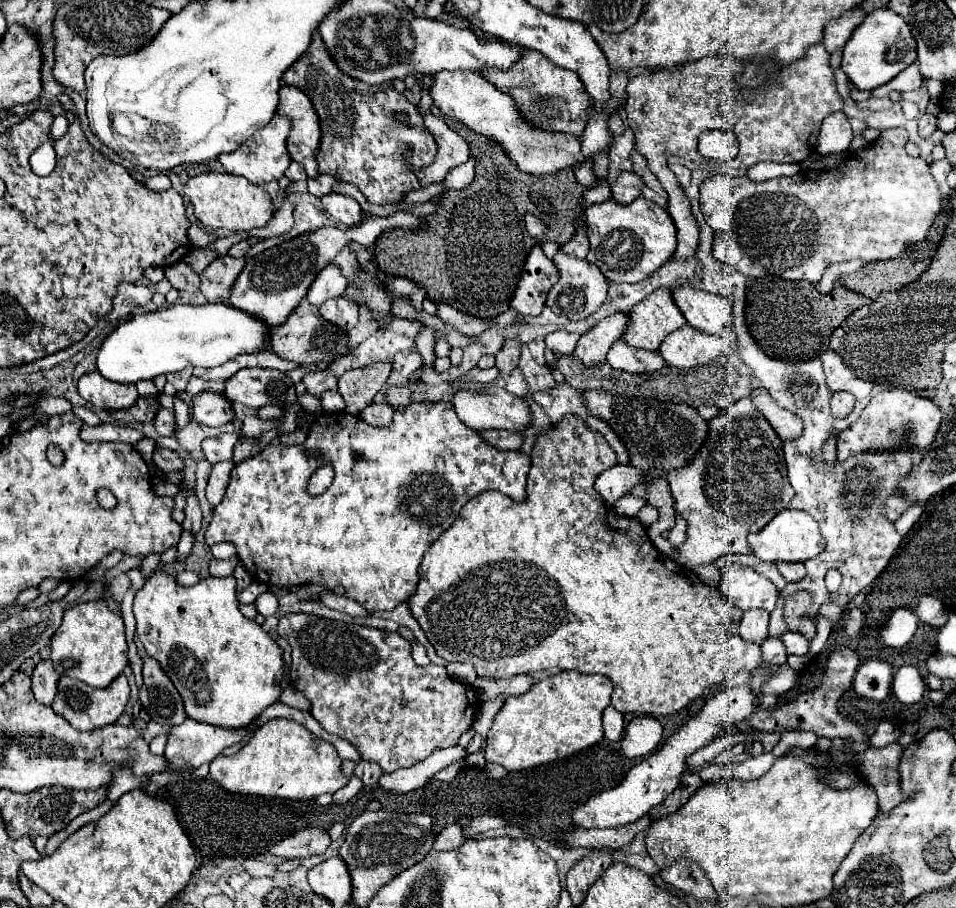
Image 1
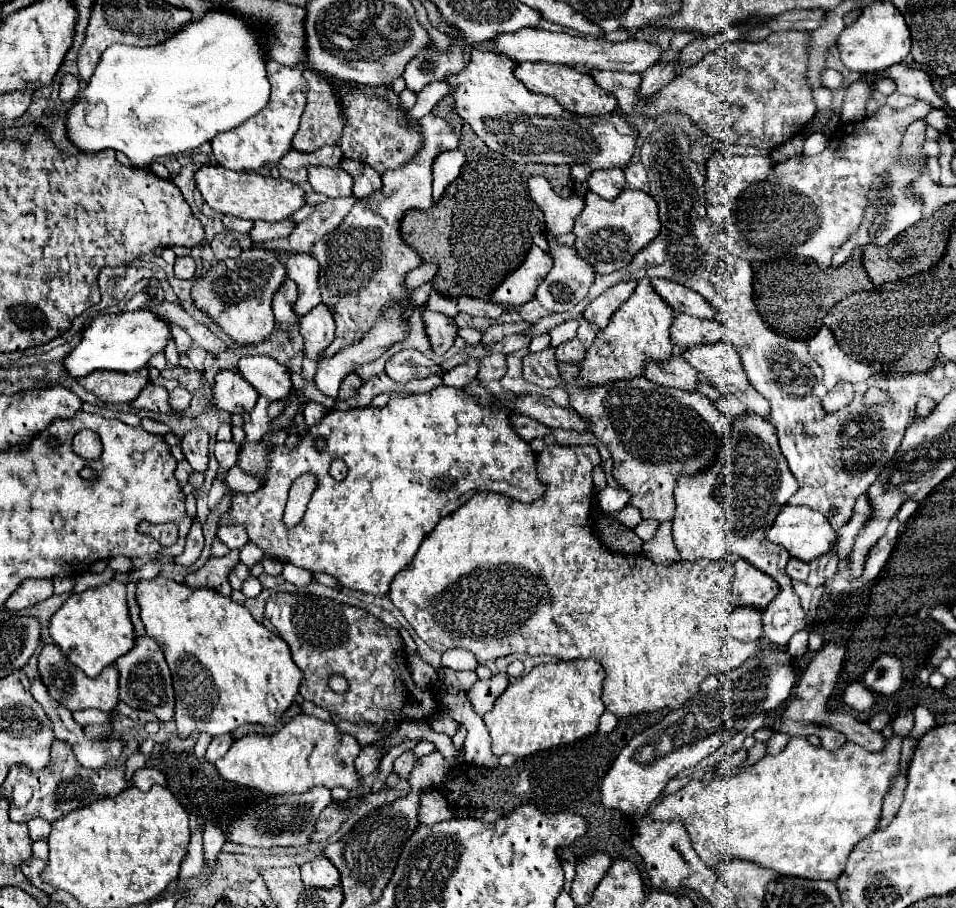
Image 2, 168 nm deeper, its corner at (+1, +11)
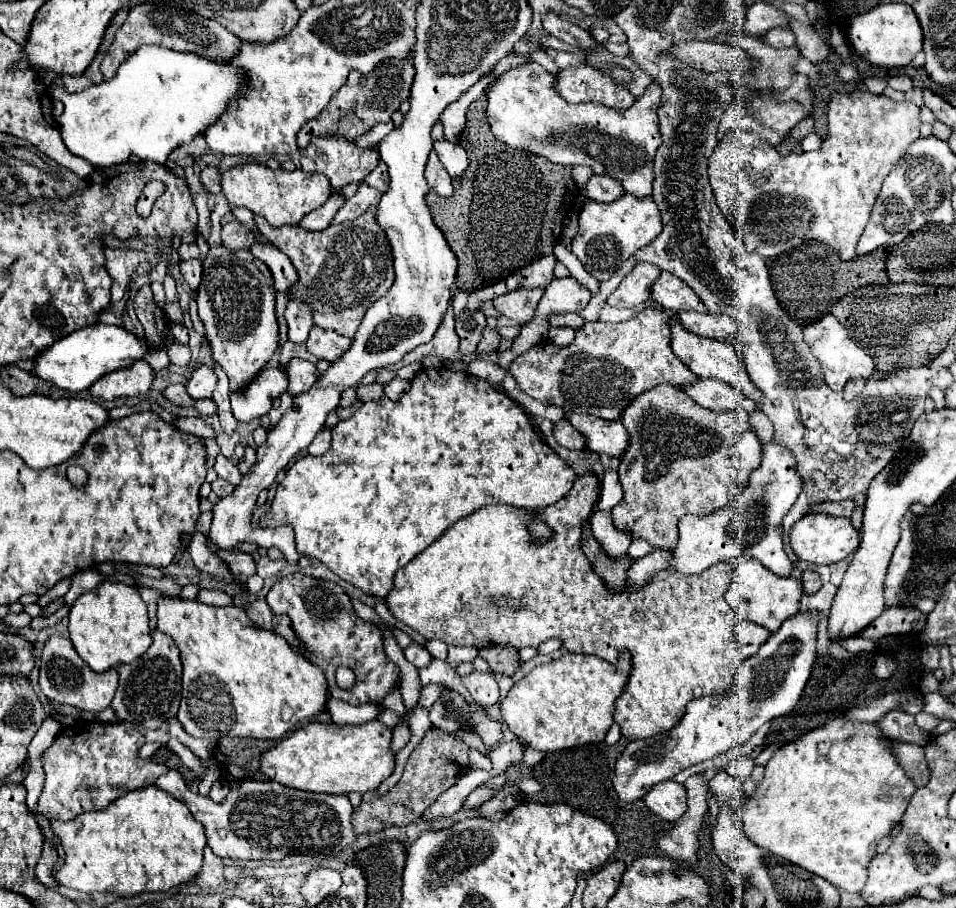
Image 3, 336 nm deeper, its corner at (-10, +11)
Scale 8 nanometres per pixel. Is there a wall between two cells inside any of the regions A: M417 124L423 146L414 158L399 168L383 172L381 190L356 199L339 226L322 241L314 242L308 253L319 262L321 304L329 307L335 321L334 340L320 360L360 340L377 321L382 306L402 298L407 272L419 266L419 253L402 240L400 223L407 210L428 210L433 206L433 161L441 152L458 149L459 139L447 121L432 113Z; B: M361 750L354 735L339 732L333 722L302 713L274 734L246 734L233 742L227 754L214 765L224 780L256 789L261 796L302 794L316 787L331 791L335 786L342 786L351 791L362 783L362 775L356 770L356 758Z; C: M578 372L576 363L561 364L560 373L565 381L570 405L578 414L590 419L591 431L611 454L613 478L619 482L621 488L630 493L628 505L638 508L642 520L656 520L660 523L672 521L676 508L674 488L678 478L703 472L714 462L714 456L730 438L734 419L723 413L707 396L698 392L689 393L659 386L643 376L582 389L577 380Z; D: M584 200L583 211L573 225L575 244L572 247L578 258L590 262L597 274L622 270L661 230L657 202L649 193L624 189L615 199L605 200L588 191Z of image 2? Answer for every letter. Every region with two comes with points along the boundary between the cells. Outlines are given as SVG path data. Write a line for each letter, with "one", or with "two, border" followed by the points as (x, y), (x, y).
A: one
B: one
C: one
D: one

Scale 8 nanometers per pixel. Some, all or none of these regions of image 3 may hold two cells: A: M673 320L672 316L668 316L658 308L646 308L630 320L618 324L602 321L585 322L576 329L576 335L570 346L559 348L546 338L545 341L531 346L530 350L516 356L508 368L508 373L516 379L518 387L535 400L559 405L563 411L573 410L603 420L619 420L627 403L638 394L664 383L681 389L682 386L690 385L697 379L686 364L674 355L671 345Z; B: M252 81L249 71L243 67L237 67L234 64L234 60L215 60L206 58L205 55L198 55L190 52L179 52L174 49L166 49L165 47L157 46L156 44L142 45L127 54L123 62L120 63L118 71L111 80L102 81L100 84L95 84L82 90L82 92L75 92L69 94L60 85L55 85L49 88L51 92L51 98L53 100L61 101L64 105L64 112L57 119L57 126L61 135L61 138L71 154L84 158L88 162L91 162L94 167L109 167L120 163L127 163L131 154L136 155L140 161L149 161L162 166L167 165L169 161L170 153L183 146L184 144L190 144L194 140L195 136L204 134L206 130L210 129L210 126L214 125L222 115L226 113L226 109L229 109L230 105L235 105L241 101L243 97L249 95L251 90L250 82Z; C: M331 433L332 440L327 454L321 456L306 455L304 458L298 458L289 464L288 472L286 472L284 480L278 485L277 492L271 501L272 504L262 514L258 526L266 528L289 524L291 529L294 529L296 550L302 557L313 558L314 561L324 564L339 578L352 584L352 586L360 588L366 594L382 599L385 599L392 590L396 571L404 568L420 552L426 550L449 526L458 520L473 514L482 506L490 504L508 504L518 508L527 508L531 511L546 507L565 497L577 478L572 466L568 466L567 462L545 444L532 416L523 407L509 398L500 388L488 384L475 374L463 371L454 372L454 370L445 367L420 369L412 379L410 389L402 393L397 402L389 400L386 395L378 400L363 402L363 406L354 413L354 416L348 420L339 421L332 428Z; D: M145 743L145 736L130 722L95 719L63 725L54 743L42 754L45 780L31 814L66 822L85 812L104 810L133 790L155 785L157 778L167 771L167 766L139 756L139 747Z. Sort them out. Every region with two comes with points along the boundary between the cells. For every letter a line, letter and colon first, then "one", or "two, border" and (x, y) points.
A: one
B: one
C: one
D: one

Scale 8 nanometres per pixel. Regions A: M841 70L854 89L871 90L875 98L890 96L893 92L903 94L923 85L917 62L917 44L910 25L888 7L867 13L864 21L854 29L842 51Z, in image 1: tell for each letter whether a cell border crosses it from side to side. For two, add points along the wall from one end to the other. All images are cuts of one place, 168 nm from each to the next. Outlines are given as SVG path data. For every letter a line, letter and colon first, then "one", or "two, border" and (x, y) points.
A: two, border (916, 62), (912, 62), (885, 84), (871, 90)

